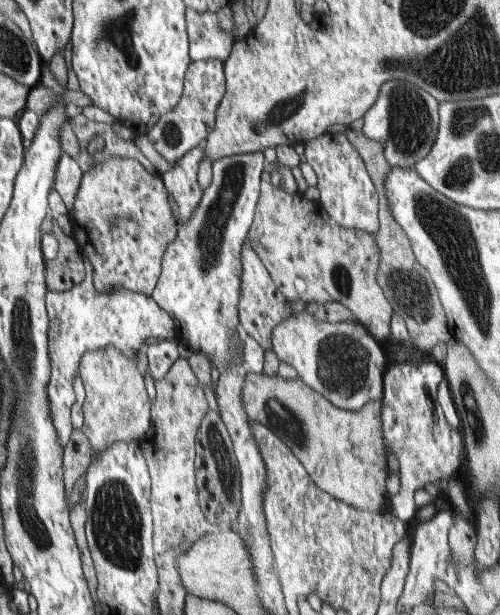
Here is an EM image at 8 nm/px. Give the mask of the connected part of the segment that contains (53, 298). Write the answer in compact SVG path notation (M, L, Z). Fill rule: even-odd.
M89 267L86 268L84 280L74 286L74 288L70 288L64 292L47 290L46 302L48 313L48 355L50 355L50 367L52 367L50 380L48 380L48 407L50 407L50 417L52 417L52 423L54 423L54 431L58 433L60 446L64 448L70 439L73 428L70 417L72 403L76 399L74 377L78 374L82 355L86 351L104 349L112 344L116 350L120 350L122 354L128 356L128 360L136 362L138 352L142 348L146 348L146 344L152 338L170 339L175 336L175 322L148 294L130 292L128 288L122 288L122 286L114 286L108 294L98 292L94 288L93 271Z

